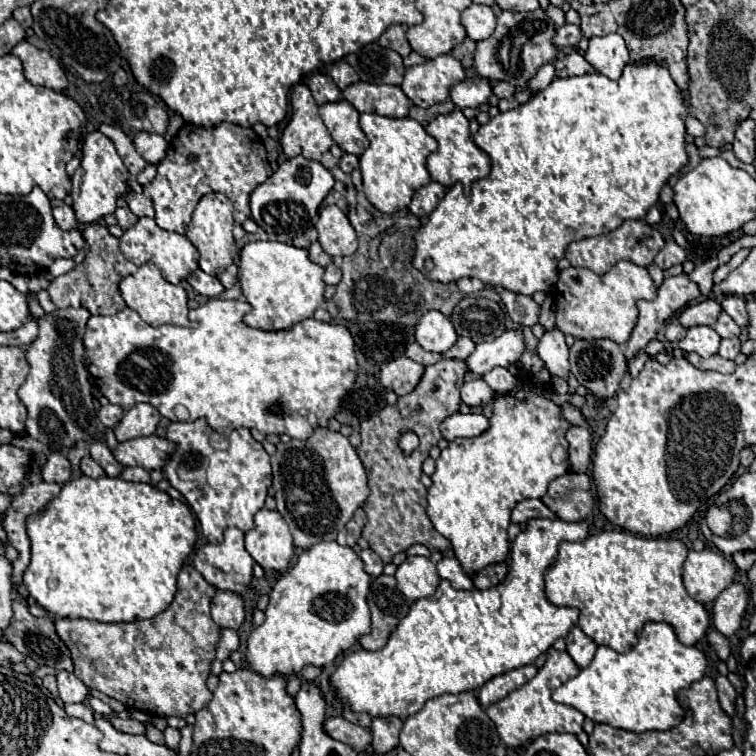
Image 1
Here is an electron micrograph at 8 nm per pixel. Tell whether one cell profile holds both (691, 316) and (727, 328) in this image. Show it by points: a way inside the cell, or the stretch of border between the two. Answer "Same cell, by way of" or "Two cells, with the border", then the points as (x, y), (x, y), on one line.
Two cells, with the border (713, 327), (716, 324), (716, 321), (718, 320), (720, 313), (723, 310)

